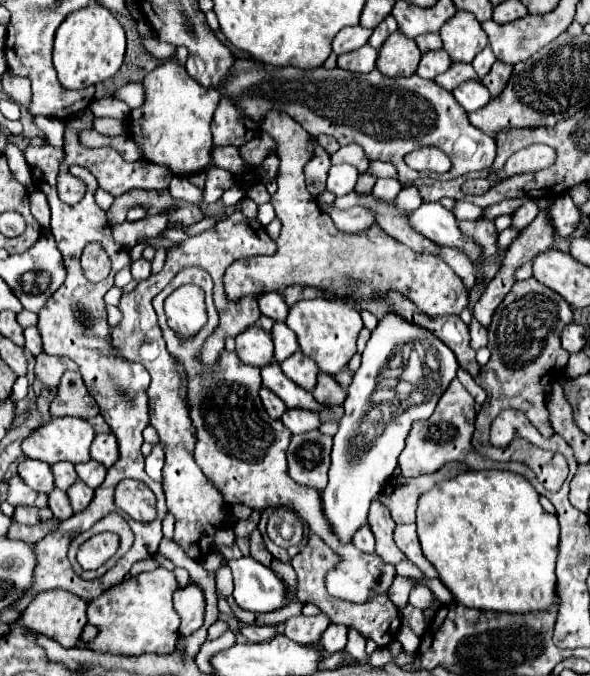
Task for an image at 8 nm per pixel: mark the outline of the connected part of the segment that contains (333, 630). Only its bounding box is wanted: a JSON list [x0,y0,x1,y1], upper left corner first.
[319,624,347,654]

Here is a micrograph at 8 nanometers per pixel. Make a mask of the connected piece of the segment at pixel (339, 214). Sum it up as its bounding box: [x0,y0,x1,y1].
[329,206,377,232]

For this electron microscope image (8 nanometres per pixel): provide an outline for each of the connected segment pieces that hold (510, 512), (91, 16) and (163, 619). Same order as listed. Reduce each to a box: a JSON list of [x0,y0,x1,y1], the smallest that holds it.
[[417,470,559,612],[53,2,125,90],[87,568,179,654]]

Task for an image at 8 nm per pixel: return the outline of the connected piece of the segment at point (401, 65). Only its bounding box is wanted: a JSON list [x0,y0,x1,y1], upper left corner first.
[377,32,421,78]

